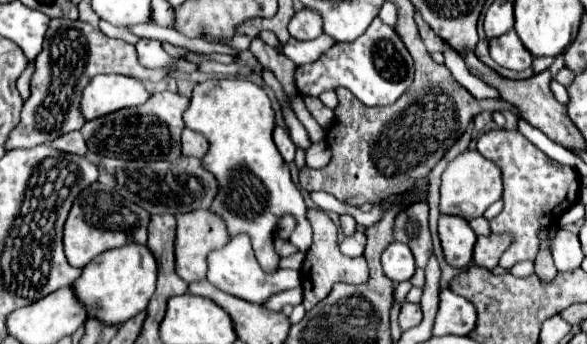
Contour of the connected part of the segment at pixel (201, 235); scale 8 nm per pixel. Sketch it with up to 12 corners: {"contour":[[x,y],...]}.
{"contour":[[211,211],[177,219],[175,271],[191,283],[207,273],[207,253],[227,229]]}

